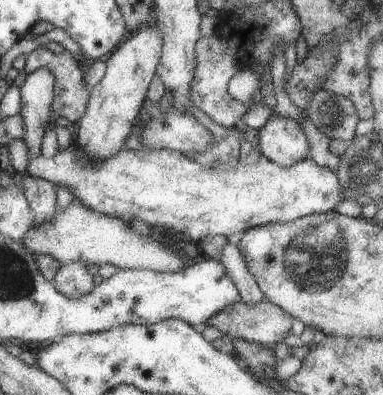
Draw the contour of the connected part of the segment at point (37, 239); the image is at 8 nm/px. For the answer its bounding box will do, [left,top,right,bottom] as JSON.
[20,200,192,273]

